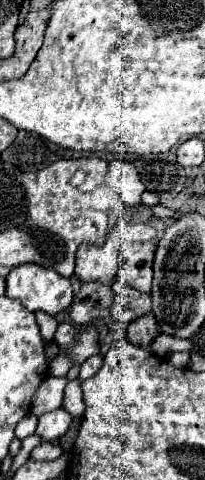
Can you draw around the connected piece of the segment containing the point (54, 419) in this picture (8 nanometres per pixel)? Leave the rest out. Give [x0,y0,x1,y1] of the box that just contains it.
[33,408,73,442]

